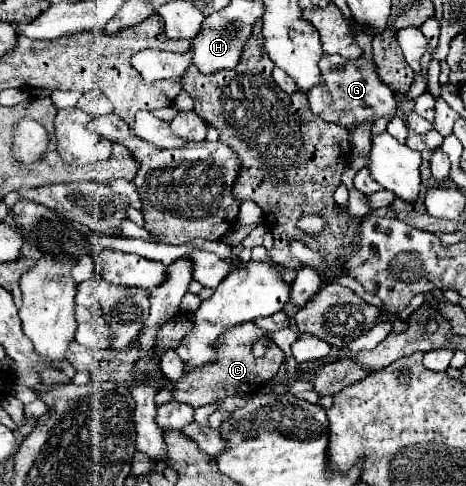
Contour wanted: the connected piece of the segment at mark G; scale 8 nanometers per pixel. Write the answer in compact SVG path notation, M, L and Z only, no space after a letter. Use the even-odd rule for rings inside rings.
M322 53L318 61L322 85L310 89L310 107L324 121L340 123L346 129L352 129L364 121L380 119L380 117L396 117L394 93L378 79L372 63L364 57L360 59L342 59L338 55Z

